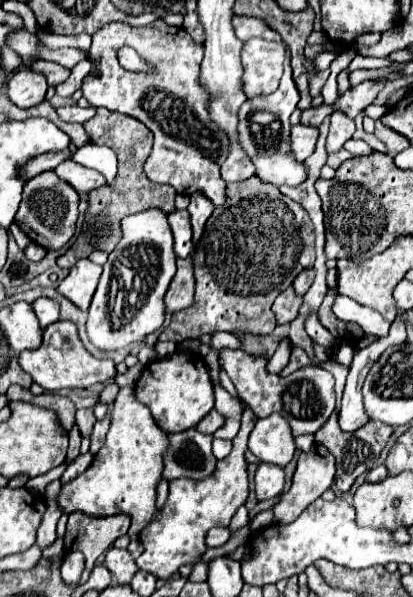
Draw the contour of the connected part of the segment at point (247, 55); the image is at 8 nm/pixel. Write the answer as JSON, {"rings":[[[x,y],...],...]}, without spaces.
{"rings":[[[250,38],[242,48],[242,90],[246,98],[272,94],[282,78],[282,62],[286,48],[282,42],[268,42],[264,38]]]}

